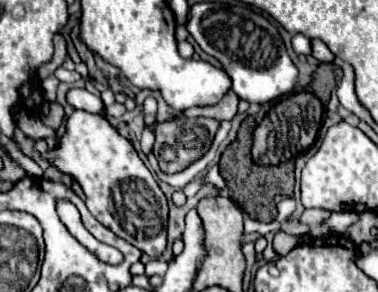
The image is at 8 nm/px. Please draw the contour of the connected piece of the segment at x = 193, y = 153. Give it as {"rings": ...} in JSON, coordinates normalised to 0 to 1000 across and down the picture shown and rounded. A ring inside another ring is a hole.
{"rings":[[[458,401],[458,408],[442,408],[431,421],[415,421],[410,428],[410,497],[405,497],[405,524],[421,551],[421,572],[431,592],[468,592],[468,586],[484,586],[489,572],[500,572],[511,551],[521,551],[526,538],[537,538],[553,503],[558,503],[558,483],[563,483],[563,462],[579,435],[579,414],[569,408],[548,408],[548,401],[511,401],[511,408],[495,408],[495,401]],[[452,510],[463,524],[463,545],[442,551],[437,545],[437,517]]]}

